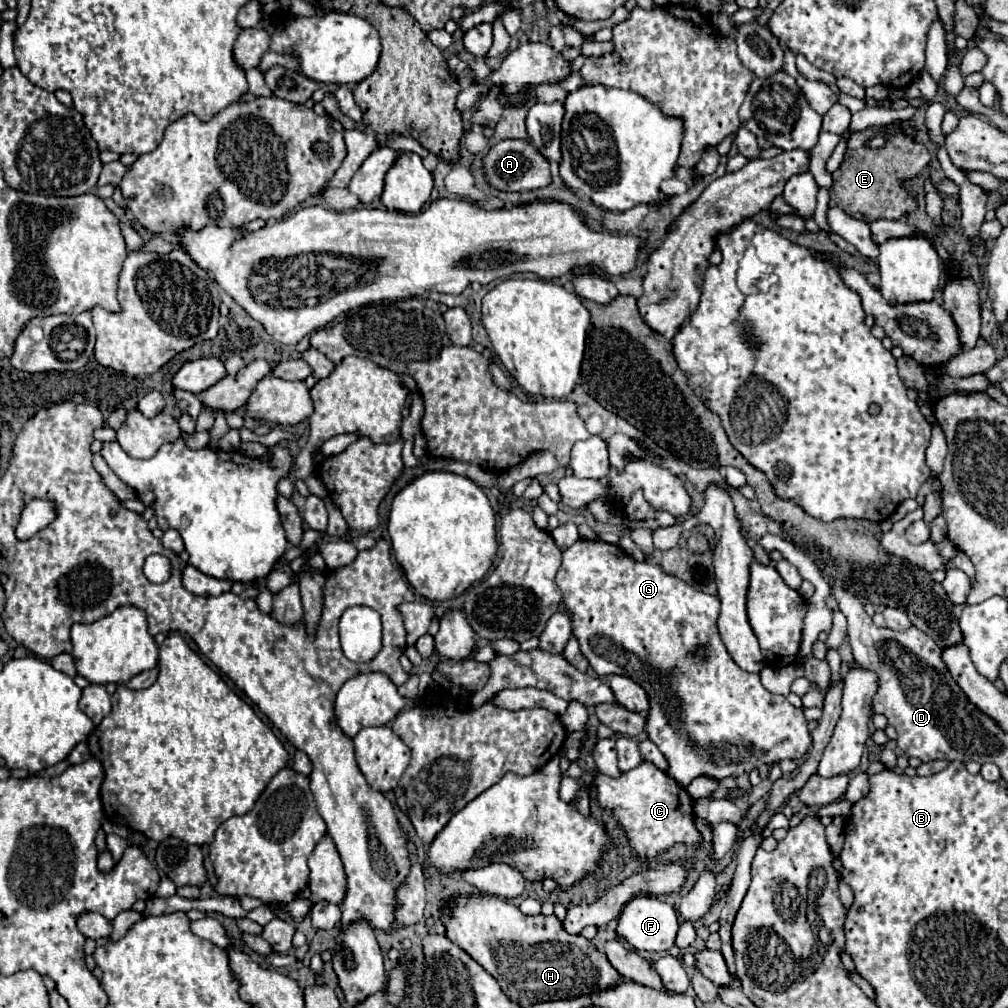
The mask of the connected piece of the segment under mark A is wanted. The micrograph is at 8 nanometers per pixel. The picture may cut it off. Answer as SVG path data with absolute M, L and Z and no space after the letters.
M502 140L490 148L482 160L482 170L488 184L500 192L528 192L552 182L548 160L528 140Z

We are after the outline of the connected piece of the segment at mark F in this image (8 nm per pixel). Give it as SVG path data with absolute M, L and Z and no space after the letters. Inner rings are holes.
M632 898L632 902L626 904L624 912L618 918L618 936L626 938L636 950L646 952L666 952L674 946L676 934L678 934L678 914L674 906L658 900L658 898Z

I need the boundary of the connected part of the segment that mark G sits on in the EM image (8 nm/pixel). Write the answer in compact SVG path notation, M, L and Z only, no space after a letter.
M578 540L576 544L572 544L570 548L566 548L562 552L562 566L558 568L556 574L556 586L562 590L562 602L566 606L566 610L570 612L572 618L572 634L576 636L582 654L588 658L590 668L598 674L598 676L610 676L610 674L620 674L626 678L632 678L636 684L640 684L650 700L650 712L646 718L646 732L648 738L660 748L660 752L666 756L670 768L668 774L682 786L688 788L688 782L692 782L698 776L708 776L708 778L716 778L716 780L724 780L724 778L738 778L744 772L752 772L754 768L762 766L762 764L776 764L782 760L800 760L806 750L810 748L812 740L810 740L810 732L808 732L808 720L804 716L802 708L794 708L784 696L772 694L768 690L764 690L760 676L758 674L750 674L744 672L736 666L736 662L732 660L732 656L728 654L718 626L716 626L716 618L720 616L720 600L716 596L704 594L700 590L694 590L692 586L688 586L686 582L682 582L680 578L666 574L658 564L652 562L636 562L634 558L630 558L620 546L616 544L606 544L600 540Z

